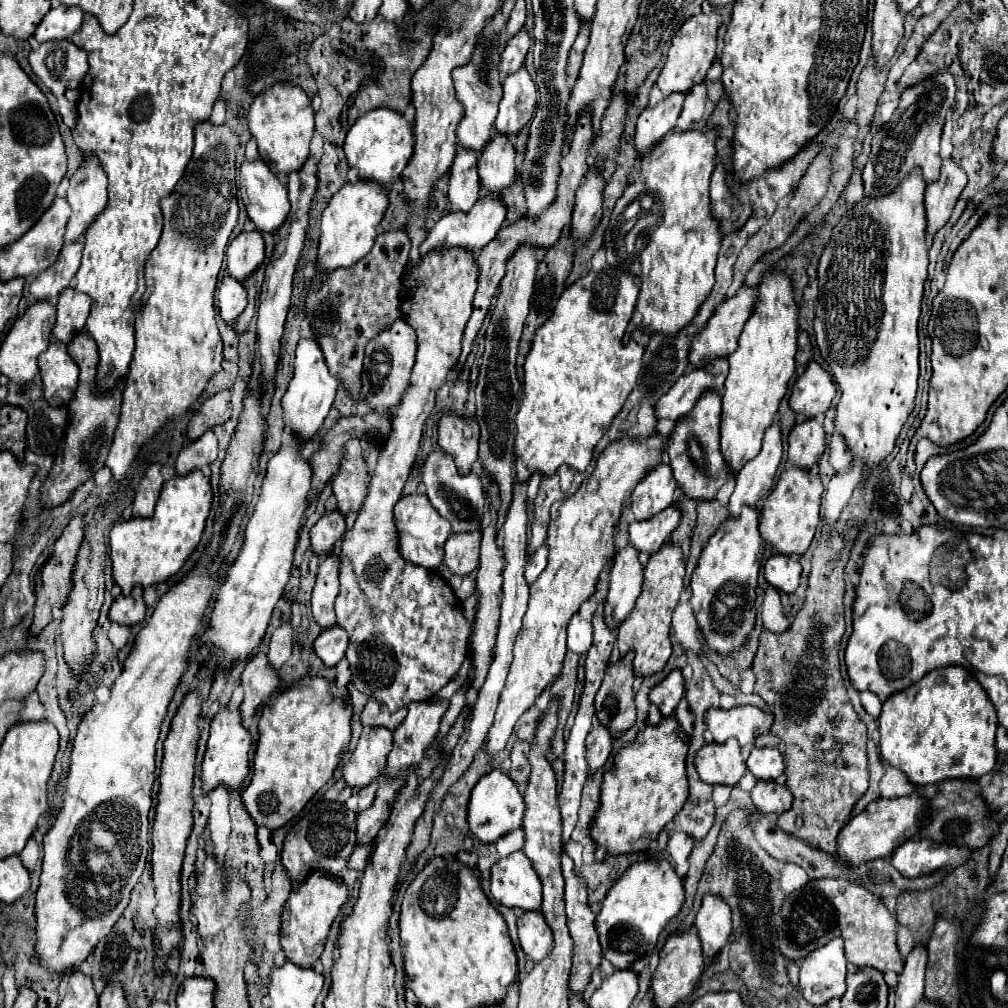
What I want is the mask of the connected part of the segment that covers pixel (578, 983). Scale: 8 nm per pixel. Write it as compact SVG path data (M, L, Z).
M563 853L563 875L565 875L565 903L567 903L567 925L569 925L569 933L575 941L575 953L573 953L573 969L571 969L571 977L569 977L569 989L573 995L581 995L585 991L585 987L591 981L591 975L595 969L599 969L601 965L601 945L599 945L599 937L595 931L595 915L589 909L587 903L587 889L585 889L585 881L575 875L573 871L573 861L569 859L567 853Z

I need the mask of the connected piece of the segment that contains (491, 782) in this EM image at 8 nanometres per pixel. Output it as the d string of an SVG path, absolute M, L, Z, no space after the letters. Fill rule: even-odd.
M493 769L489 773L485 773L477 785L471 791L471 799L469 799L469 827L471 831L483 841L483 843L493 843L497 841L501 835L521 827L523 823L523 797L517 791L517 785L511 781L509 775L505 775L499 769Z

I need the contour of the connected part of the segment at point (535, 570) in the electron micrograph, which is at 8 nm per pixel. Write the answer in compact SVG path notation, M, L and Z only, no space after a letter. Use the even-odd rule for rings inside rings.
M543 545L543 547L539 547L539 549L529 557L527 567L525 567L525 579L527 579L529 585L531 585L531 583L539 577L539 573L547 567L547 555L549 555L549 549Z

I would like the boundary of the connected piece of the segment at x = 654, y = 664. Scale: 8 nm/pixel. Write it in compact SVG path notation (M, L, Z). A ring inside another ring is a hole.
M667 541L657 553L649 557L649 563L643 569L643 573L645 573L643 591L637 599L633 613L619 625L617 645L621 649L621 655L625 655L629 649L633 649L635 643L635 661L633 661L635 671L651 675L661 671L671 655L671 641L669 641L671 615L673 609L679 605L679 595L683 591L683 577L685 577L685 559L681 547Z

